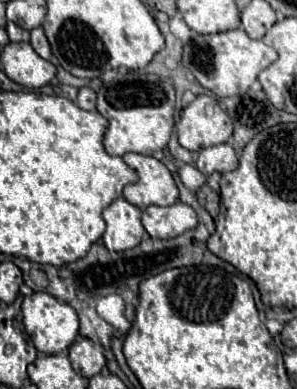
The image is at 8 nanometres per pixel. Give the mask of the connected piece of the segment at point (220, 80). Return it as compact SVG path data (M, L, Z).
M242 28L218 32L218 34L194 34L184 46L182 64L204 88L216 96L236 96L246 92L256 76L278 58L278 52L262 40L252 40Z

